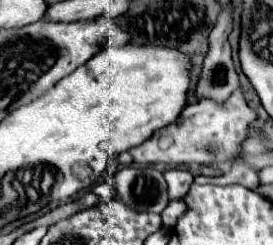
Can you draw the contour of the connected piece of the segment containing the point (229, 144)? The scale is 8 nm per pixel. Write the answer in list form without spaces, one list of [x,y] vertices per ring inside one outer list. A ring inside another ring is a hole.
[[[240,89],[236,93],[232,93],[224,103],[214,103],[210,99],[200,99],[198,103],[192,103],[190,107],[186,107],[176,121],[172,121],[164,129],[158,129],[148,141],[144,141],[144,145],[138,145],[138,147],[130,149],[130,155],[134,157],[134,163],[166,163],[166,165],[226,163],[226,161],[232,161],[232,159],[238,157],[240,143],[244,141],[246,131],[248,131],[248,125],[254,119],[256,119],[256,111],[248,107],[248,103],[244,101]]]

